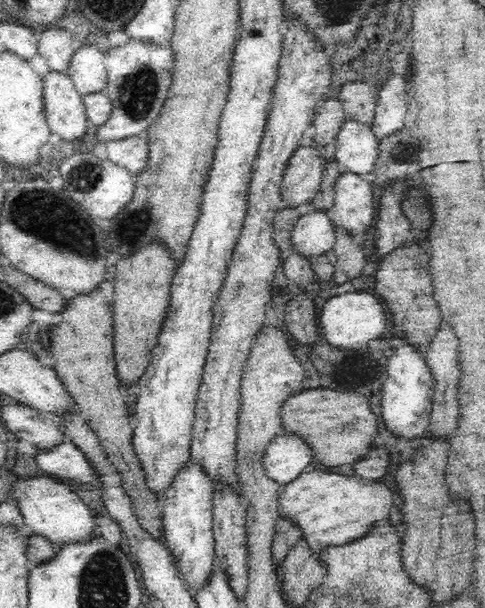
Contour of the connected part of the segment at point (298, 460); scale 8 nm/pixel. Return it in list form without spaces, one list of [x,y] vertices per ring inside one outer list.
[[[284,430],[267,444],[263,466],[269,477],[286,485],[297,479],[312,461],[311,446],[304,437]]]

